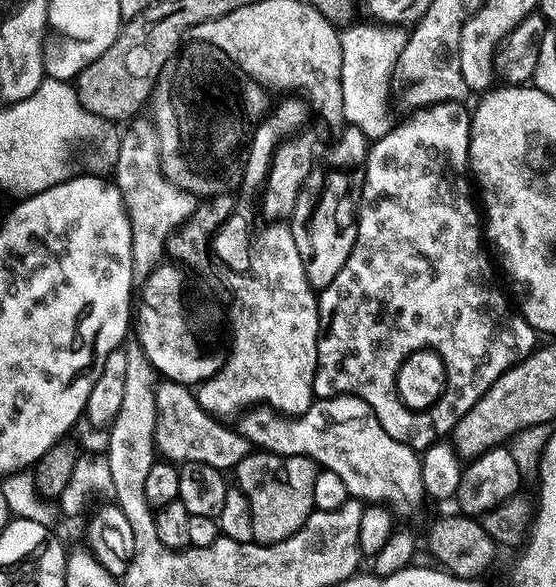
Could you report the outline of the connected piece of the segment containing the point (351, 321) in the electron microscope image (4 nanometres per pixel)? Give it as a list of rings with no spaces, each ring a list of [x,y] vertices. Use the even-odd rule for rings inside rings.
[[[443,101],[438,105],[428,106],[425,109],[413,112],[412,117],[402,125],[393,124],[389,133],[384,138],[378,138],[371,142],[368,151],[368,166],[364,172],[364,186],[360,196],[360,212],[358,213],[358,231],[354,239],[354,247],[350,251],[350,259],[346,259],[346,267],[334,275],[334,283],[319,290],[320,302],[320,338],[318,339],[318,365],[314,375],[313,394],[317,398],[322,397],[361,397],[363,401],[378,415],[382,427],[386,427],[386,435],[398,439],[398,443],[406,443],[411,449],[423,451],[431,447],[436,441],[447,438],[452,428],[460,422],[462,415],[490,391],[490,387],[510,367],[524,357],[529,357],[532,350],[537,348],[538,334],[530,327],[528,320],[515,308],[508,306],[500,285],[496,282],[496,273],[488,262],[489,250],[486,248],[485,238],[482,236],[482,217],[472,206],[468,198],[468,189],[464,185],[455,185],[452,181],[460,181],[470,173],[468,164],[468,144],[470,143],[470,127],[472,126],[472,114],[469,106],[464,101]],[[420,349],[429,349],[437,353],[444,361],[447,381],[440,398],[432,406],[423,411],[417,411],[404,405],[396,390],[396,377],[405,359]]]

